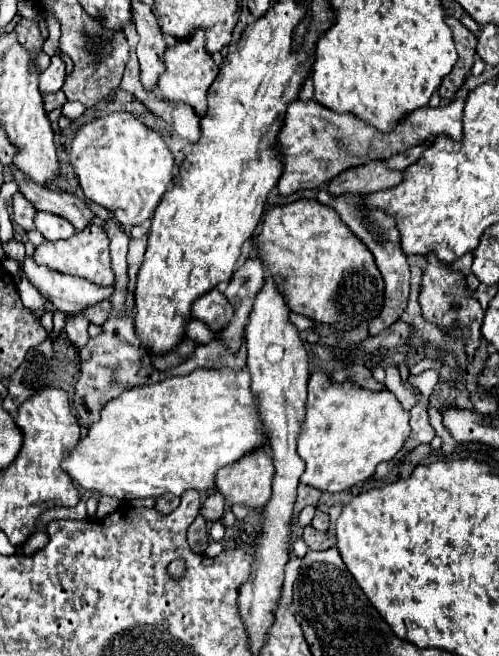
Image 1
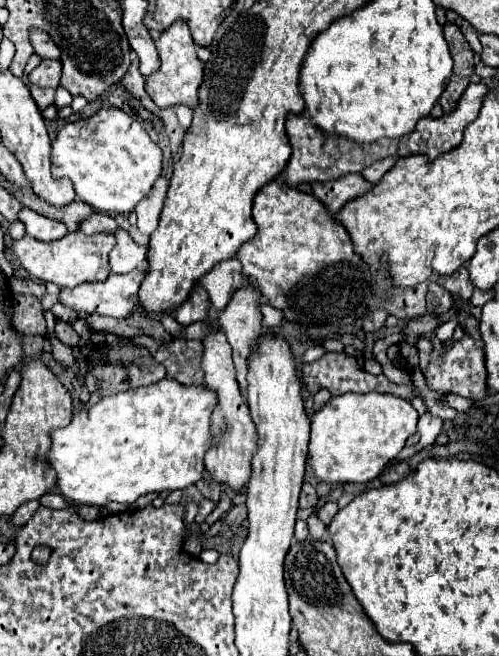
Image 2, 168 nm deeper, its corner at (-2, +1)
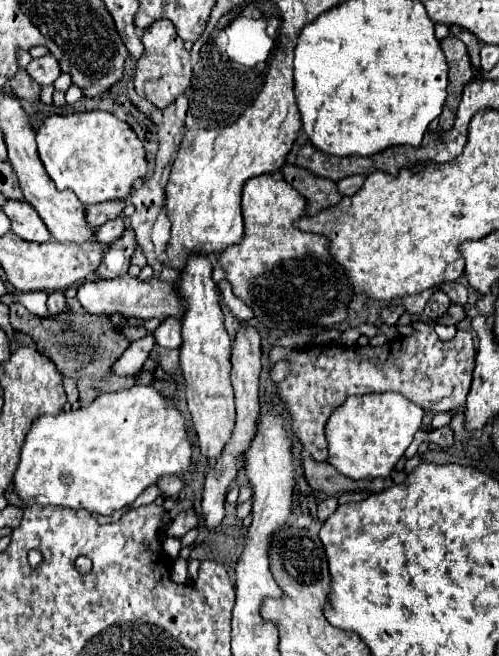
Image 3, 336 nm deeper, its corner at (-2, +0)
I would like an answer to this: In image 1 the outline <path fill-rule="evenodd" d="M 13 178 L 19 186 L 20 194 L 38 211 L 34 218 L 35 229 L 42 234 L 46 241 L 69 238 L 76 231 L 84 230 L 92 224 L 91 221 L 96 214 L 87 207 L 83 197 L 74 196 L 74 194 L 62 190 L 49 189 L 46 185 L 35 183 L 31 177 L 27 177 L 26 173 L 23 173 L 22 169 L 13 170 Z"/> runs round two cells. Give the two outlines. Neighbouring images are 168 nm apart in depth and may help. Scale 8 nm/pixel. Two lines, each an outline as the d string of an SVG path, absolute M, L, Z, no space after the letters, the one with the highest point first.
M22 169L13 170L13 178L19 186L18 191L24 196L28 203L32 204L37 211L49 212L69 220L76 231L84 230L91 225L95 218L93 211L87 207L83 197L62 190L53 190L35 183L31 177L27 177Z
M38 211L35 214L34 224L35 229L42 234L46 241L66 239L76 232L75 226L69 220L44 211Z

